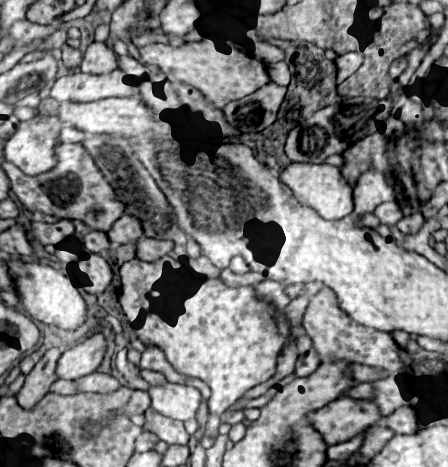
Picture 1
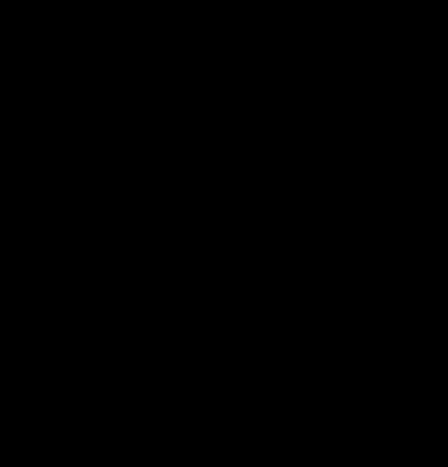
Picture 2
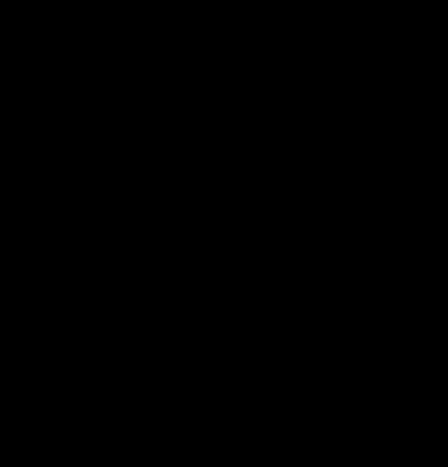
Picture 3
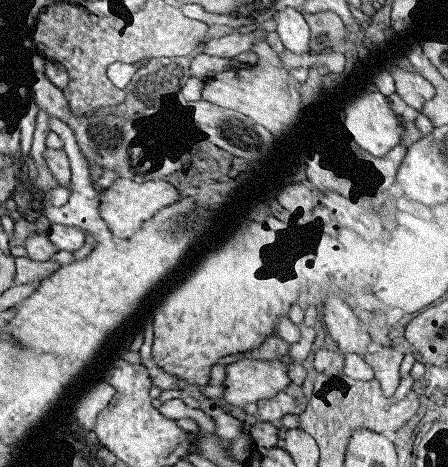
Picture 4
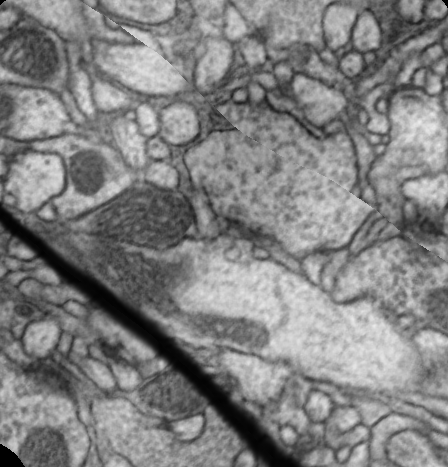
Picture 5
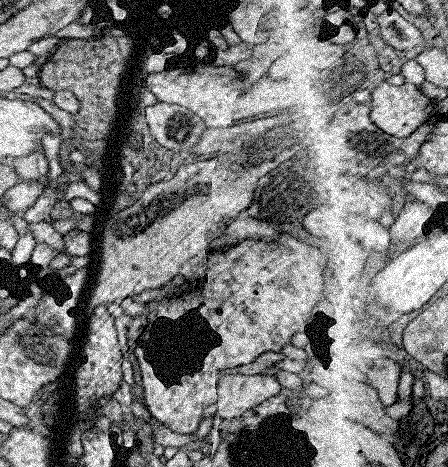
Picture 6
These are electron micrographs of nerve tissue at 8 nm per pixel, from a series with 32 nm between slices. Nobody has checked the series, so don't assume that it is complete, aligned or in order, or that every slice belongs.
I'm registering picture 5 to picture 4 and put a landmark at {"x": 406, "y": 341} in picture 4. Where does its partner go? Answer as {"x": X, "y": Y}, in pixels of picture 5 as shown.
{"x": 178, "y": 9}

